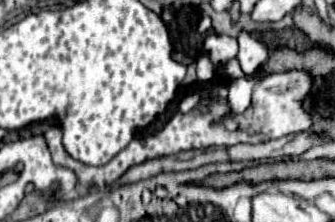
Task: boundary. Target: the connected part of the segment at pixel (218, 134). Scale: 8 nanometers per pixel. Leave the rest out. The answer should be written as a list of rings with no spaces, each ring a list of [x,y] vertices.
[[[287,70],[287,72],[269,74],[255,88],[251,106],[243,114],[233,116],[225,98],[219,98],[217,102],[213,98],[207,104],[207,112],[203,112],[199,108],[193,108],[187,114],[175,112],[173,118],[159,132],[155,132],[151,136],[145,136],[145,138],[131,140],[131,144],[125,150],[121,150],[105,166],[87,166],[83,162],[77,162],[75,158],[69,158],[69,154],[65,154],[65,148],[63,148],[63,142],[61,142],[63,134],[61,134],[59,126],[49,126],[43,132],[43,136],[45,136],[47,146],[51,150],[53,162],[59,164],[59,166],[71,168],[79,176],[79,184],[85,190],[105,188],[111,182],[115,182],[133,164],[141,164],[141,162],[151,160],[151,158],[169,156],[169,154],[177,154],[177,152],[193,150],[193,148],[233,146],[233,144],[241,144],[241,142],[243,144],[261,144],[261,142],[267,142],[267,140],[273,140],[273,138],[303,132],[311,126],[311,114],[305,110],[305,100],[311,94],[311,88],[313,88],[313,74],[309,70]]]

